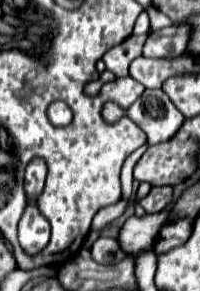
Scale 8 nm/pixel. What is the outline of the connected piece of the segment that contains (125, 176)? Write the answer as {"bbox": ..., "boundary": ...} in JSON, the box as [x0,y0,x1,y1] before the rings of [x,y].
{"bbox":[122,144,148,198],"boundary":[[[144,144],[144,146],[140,146],[138,150],[134,150],[128,158],[126,158],[126,162],[124,162],[124,166],[122,166],[122,190],[124,190],[124,198],[128,198],[130,196],[130,192],[132,192],[132,168],[134,168],[134,164],[136,164],[136,160],[144,154],[144,150],[148,148],[148,144]]]}

